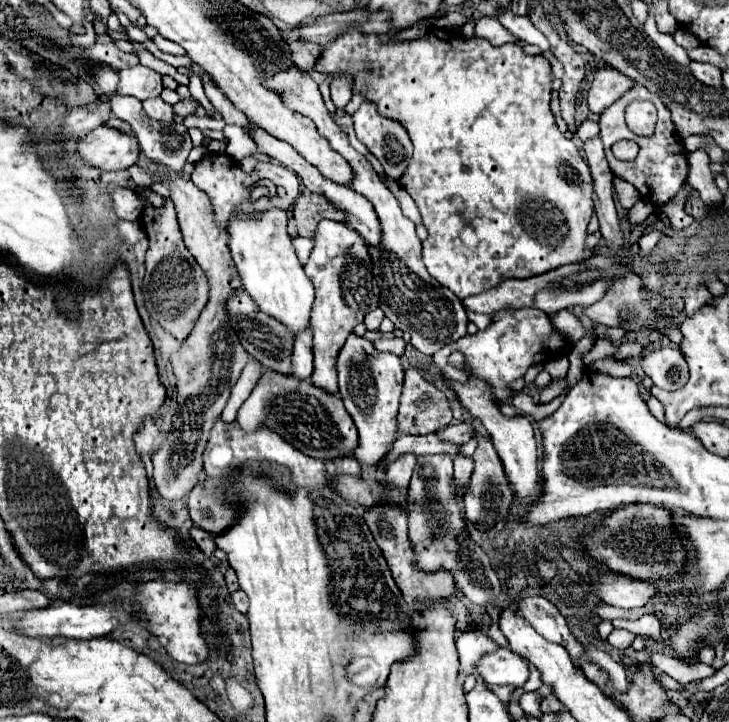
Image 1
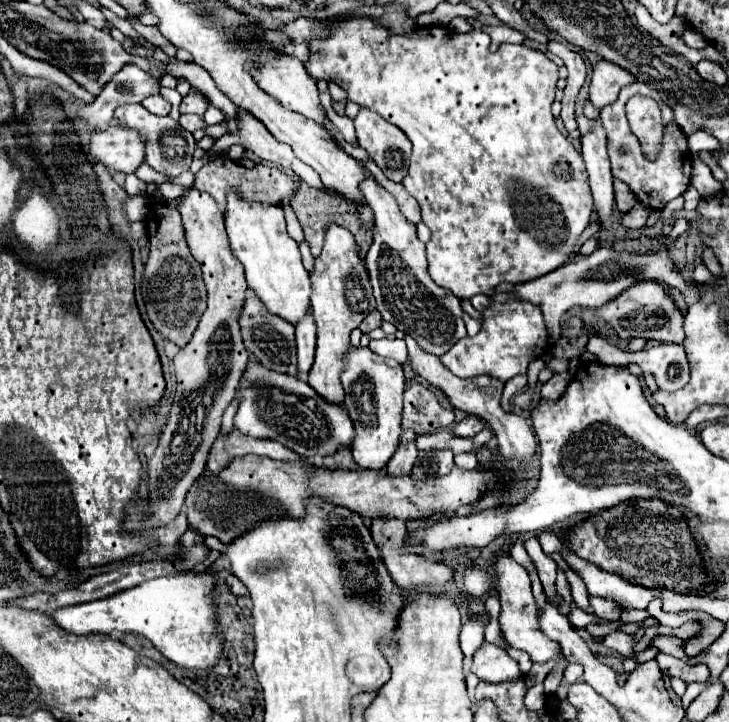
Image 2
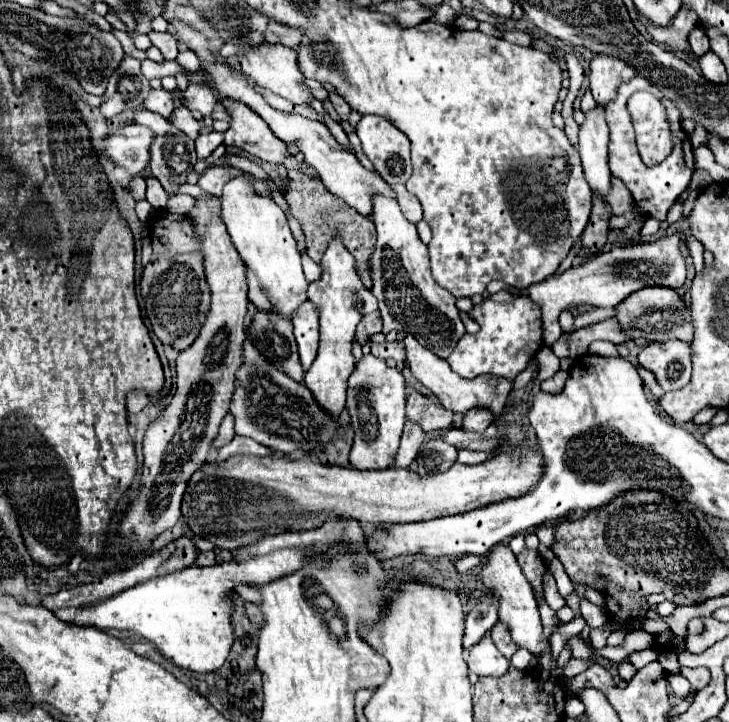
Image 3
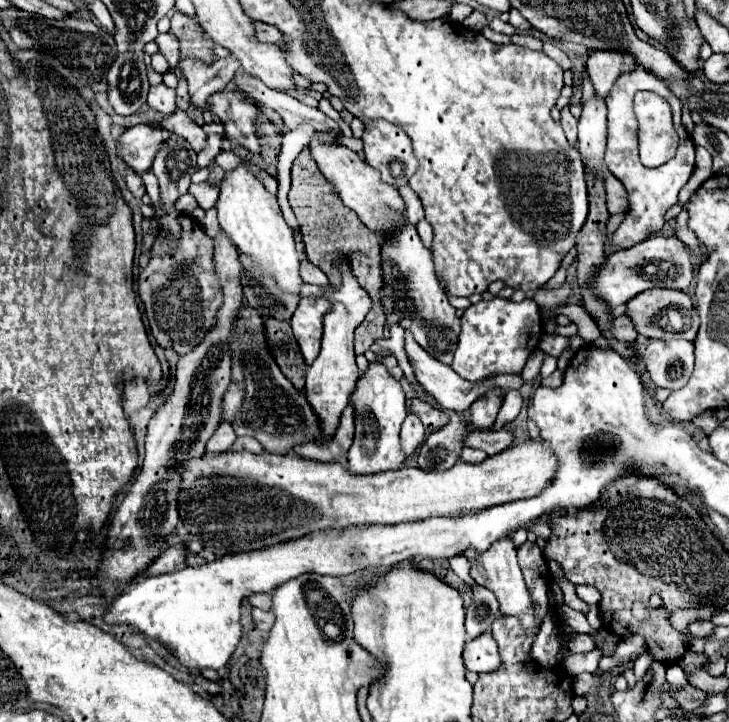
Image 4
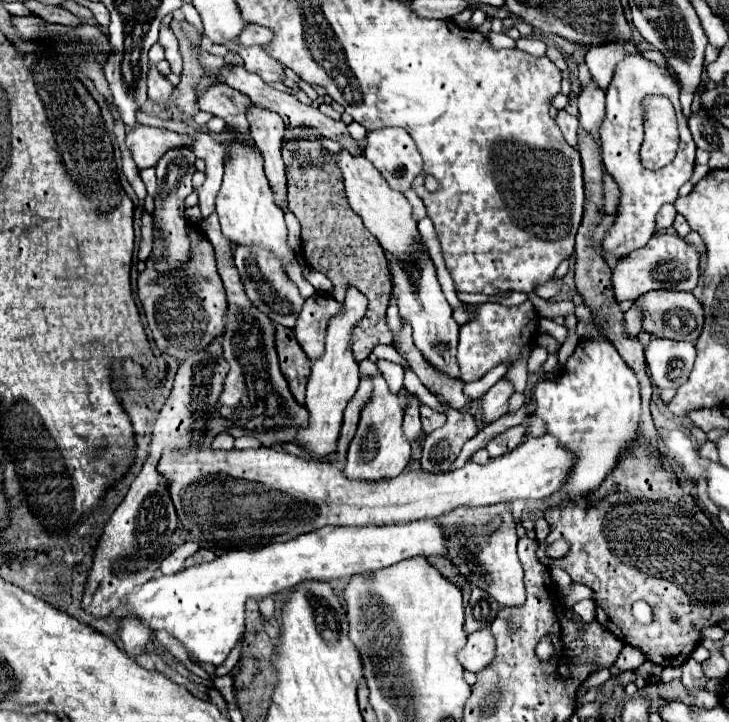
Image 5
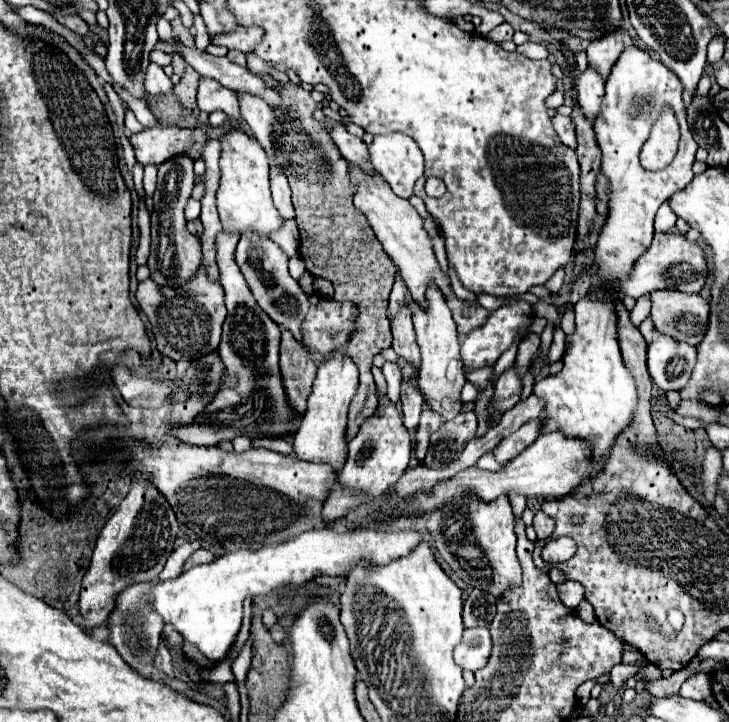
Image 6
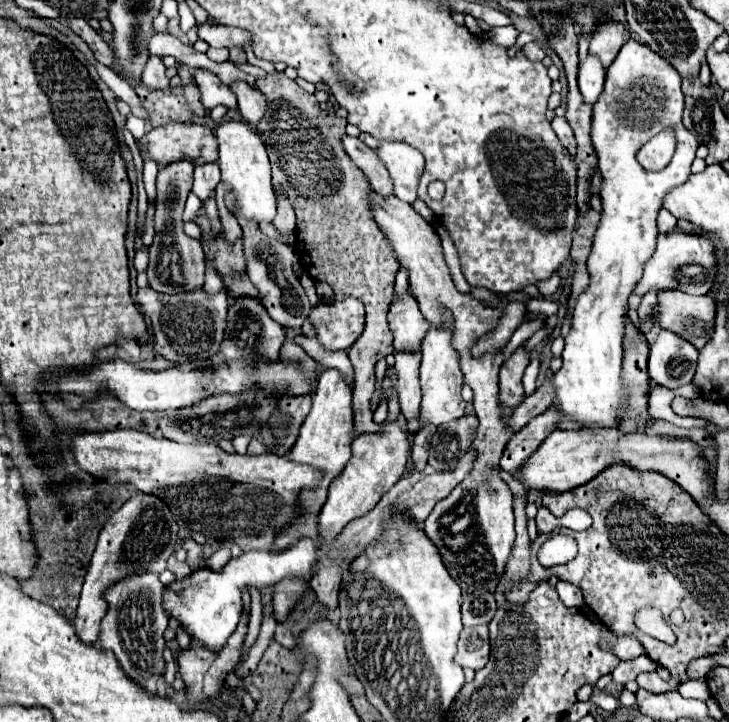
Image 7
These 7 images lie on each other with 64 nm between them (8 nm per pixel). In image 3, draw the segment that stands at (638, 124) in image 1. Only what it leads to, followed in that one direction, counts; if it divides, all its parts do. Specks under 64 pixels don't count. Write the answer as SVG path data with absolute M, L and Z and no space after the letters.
M636 92L628 100L628 112L636 130L636 142L644 164L662 162L672 150L670 128L662 102L650 92Z

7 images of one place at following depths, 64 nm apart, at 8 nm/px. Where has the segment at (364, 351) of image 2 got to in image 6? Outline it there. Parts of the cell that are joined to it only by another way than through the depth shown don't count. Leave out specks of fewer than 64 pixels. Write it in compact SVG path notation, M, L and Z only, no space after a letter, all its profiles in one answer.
M382 394L378 396L376 412L364 420L358 434L348 442L348 460L344 468L338 472L338 480L346 488L358 488L368 498L376 498L388 488L392 488L406 472L410 462L410 452L412 452L412 442L408 430L402 424L402 414L398 406L392 404L386 394Z

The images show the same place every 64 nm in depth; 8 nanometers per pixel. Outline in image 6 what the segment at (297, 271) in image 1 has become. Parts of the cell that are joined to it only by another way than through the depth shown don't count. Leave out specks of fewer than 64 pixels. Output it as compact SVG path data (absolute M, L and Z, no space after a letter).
M232 130L228 134L222 136L222 156L220 156L220 170L222 170L222 178L220 178L220 188L216 192L216 202L218 202L218 214L220 214L220 222L224 232L234 232L238 236L250 232L256 232L262 238L270 238L272 232L280 230L284 220L278 214L278 210L272 204L270 198L270 182L268 182L268 158L262 152L262 148L256 144L256 140L252 140L252 136L244 134L242 130Z

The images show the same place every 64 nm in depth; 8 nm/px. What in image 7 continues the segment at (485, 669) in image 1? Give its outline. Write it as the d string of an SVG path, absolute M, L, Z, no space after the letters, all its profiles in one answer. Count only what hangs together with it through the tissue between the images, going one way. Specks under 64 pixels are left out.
M472 626L464 628L458 640L458 652L454 656L454 662L462 668L480 670L486 666L490 654L490 642L488 642L488 626Z

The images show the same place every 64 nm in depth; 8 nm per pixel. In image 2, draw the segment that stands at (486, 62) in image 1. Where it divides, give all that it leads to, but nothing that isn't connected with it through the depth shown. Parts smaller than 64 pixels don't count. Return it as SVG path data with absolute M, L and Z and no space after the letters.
M358 16L332 24L328 38L314 36L310 42L310 52L312 54L306 64L306 70L310 72L312 78L328 80L328 82L332 80L340 84L348 92L348 100L376 110L382 118L396 124L410 138L414 148L412 148L412 158L410 158L410 170L408 170L408 176L402 180L402 184L408 190L408 194L418 200L422 208L422 222L432 232L432 238L426 244L426 258L428 258L428 272L438 286L444 286L452 294L456 294L460 300L466 300L476 294L486 294L502 282L520 284L520 282L534 280L536 276L544 276L556 270L558 266L562 266L564 262L568 262L570 254L574 254L574 246L580 234L590 222L594 206L592 206L592 194L590 194L588 174L584 168L582 154L558 130L556 120L550 112L550 106L554 102L554 92L556 92L558 66L552 60L548 60L544 52L532 50L524 44L500 44L498 50L492 52L490 36L480 30L458 34L444 26L432 26L432 28L420 28L418 32L412 32L412 34L395 35L378 22L368 20L368 18L358 18Z

